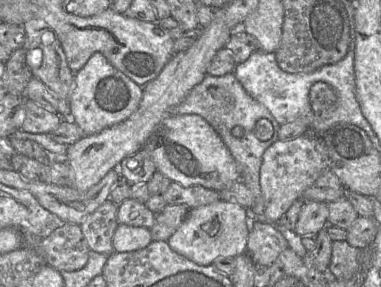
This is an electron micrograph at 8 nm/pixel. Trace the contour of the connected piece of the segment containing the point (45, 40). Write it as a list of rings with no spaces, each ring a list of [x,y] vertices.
[[[31,19],[23,24],[26,41],[23,48],[28,51],[41,51],[39,66],[32,74],[41,80],[60,100],[59,115],[62,119],[70,117],[70,96],[73,90],[74,74],[70,70],[63,48],[54,31],[42,19]]]

